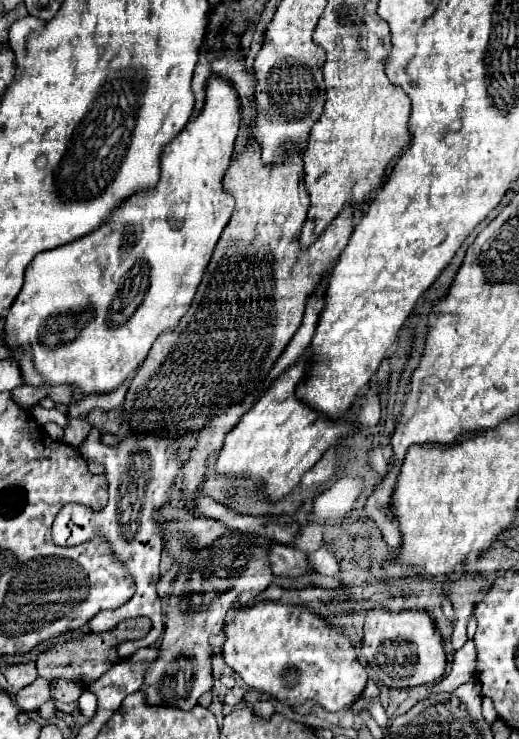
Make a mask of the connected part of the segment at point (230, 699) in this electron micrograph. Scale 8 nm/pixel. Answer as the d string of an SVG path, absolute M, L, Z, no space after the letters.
M234 686L230 690L228 690L227 694L225 695L224 702L227 705L236 707L242 704L243 697L244 688L240 688L240 686Z

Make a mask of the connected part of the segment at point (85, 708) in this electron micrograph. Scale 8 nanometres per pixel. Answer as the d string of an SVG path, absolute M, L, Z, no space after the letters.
M84 688L82 694L80 694L80 698L78 698L78 706L80 706L80 712L82 712L86 718L92 718L92 716L96 714L98 700L96 700L96 696L94 696L88 688Z

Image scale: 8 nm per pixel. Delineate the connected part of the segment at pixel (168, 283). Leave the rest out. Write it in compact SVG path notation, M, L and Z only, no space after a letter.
M212 76L206 84L206 104L202 108L202 112L190 120L186 124L186 128L162 150L162 158L160 158L160 182L156 184L156 188L140 194L140 196L132 196L128 202L124 202L114 216L102 224L96 232L90 232L88 236L82 236L80 240L74 240L70 244L64 244L60 248L48 250L48 252L40 252L32 264L28 264L28 272L24 272L24 284L22 290L18 292L12 308L8 310L6 316L6 326L4 326L4 342L6 348L10 352L10 358L18 362L20 366L20 374L24 384L34 386L34 388L54 388L54 386L72 386L76 390L80 390L84 396L90 394L110 394L114 392L118 386L122 386L126 380L134 378L136 370L140 368L140 364L146 360L152 344L156 342L156 338L166 332L166 330L176 330L180 318L188 312L192 300L194 300L194 292L204 276L204 270L212 258L212 250L222 234L222 230L226 228L232 210L234 210L234 200L232 196L228 196L222 188L222 178L224 172L228 170L230 158L232 158L232 150L234 150L234 140L236 140L236 132L238 132L238 124L240 124L240 100L236 90L232 88L232 84L226 78L220 76Z

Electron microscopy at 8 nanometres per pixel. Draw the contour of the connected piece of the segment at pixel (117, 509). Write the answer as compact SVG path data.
M92 428L90 436L76 448L80 450L80 456L86 462L100 462L104 466L104 476L110 482L110 498L108 504L100 512L92 512L92 508L82 506L82 504L66 504L52 526L52 540L58 546L68 546L68 544L82 544L92 540L92 536L104 536L108 540L112 552L116 554L118 560L122 560L124 568L128 568L128 574L134 580L134 596L128 600L128 604L122 604L116 610L104 610L96 614L90 620L90 630L92 632L106 632L116 628L118 622L126 618L136 618L136 616L146 616L152 622L152 630L148 632L146 638L142 640L130 640L122 642L122 656L132 656L138 648L152 646L158 642L158 638L164 634L164 616L160 608L160 598L156 592L160 572L160 554L162 554L162 538L158 536L158 528L154 524L154 510L162 504L168 502L168 490L180 470L180 458L174 454L176 442L174 440L160 440L156 436L130 436L122 440L118 448L106 446L100 440L100 432Z

